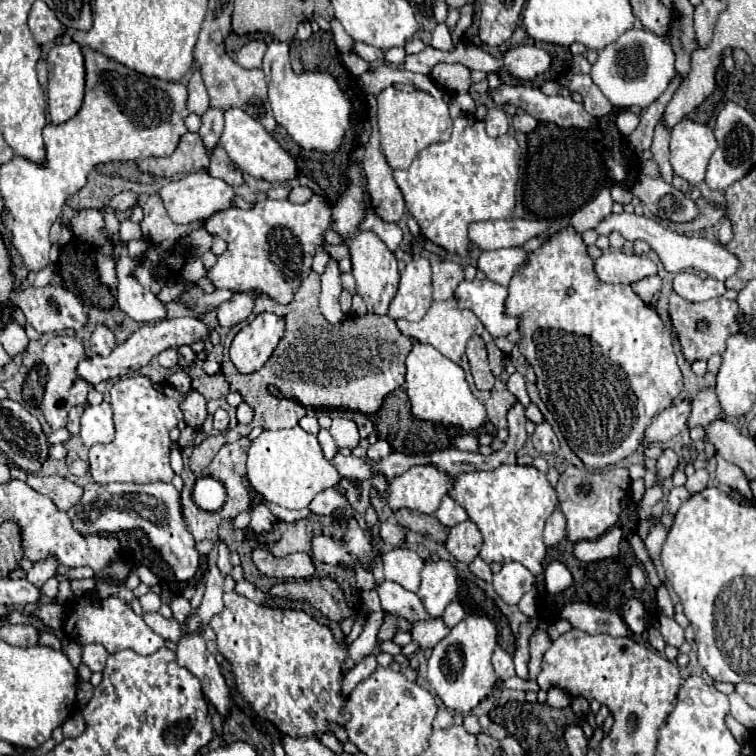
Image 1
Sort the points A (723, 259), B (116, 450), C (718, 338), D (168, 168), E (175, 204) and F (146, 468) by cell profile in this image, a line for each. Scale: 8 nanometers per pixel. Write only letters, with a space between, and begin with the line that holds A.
A
B F
C
D
E

